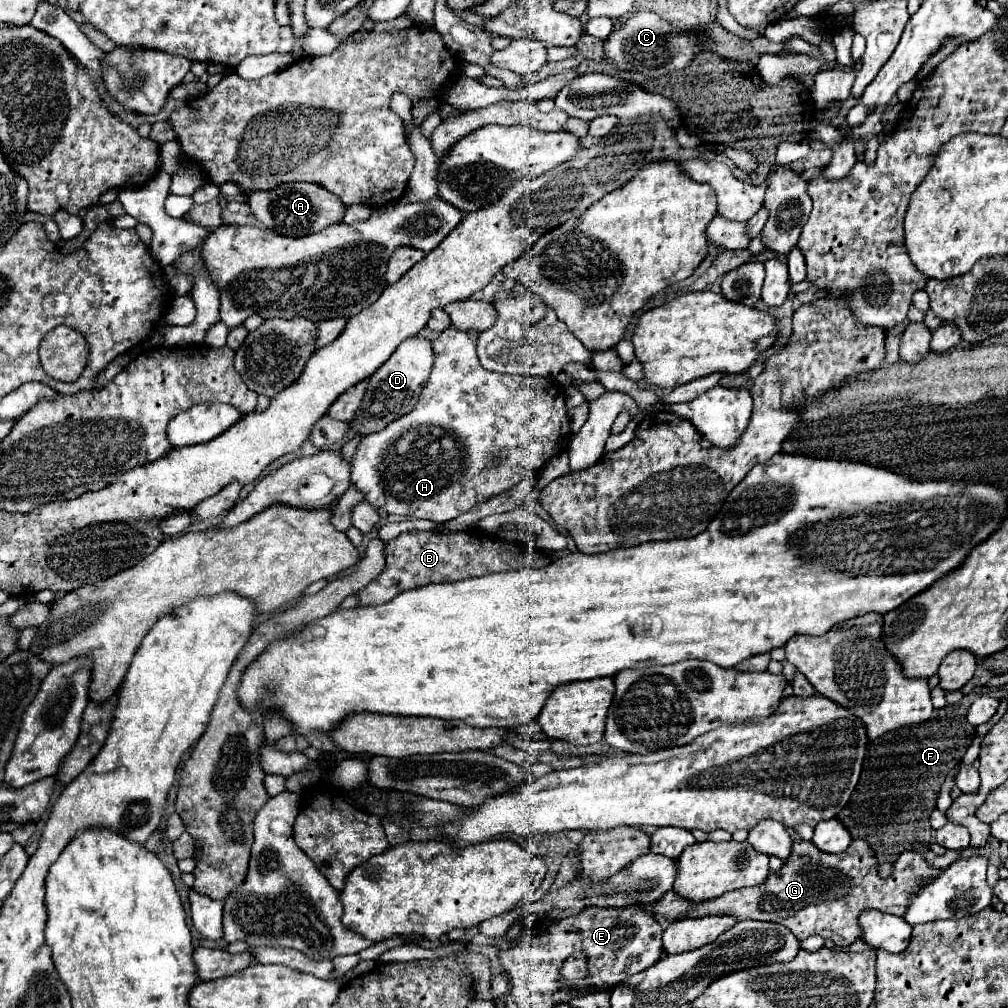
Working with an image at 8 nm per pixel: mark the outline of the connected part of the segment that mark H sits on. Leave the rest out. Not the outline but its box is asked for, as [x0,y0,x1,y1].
[352,326,572,524]

